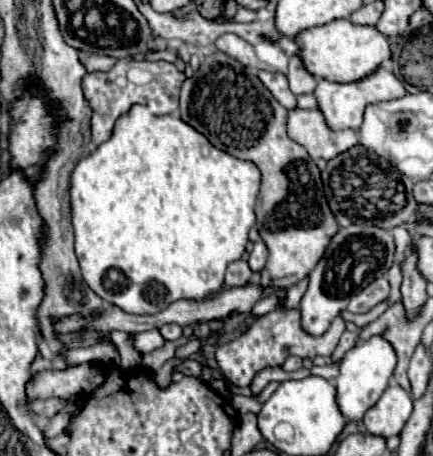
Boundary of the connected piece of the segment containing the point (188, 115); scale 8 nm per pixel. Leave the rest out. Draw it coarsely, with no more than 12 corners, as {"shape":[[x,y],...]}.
{"shape":[[221,52],[181,118],[259,166],[261,286],[289,288],[339,224],[287,110]]}

